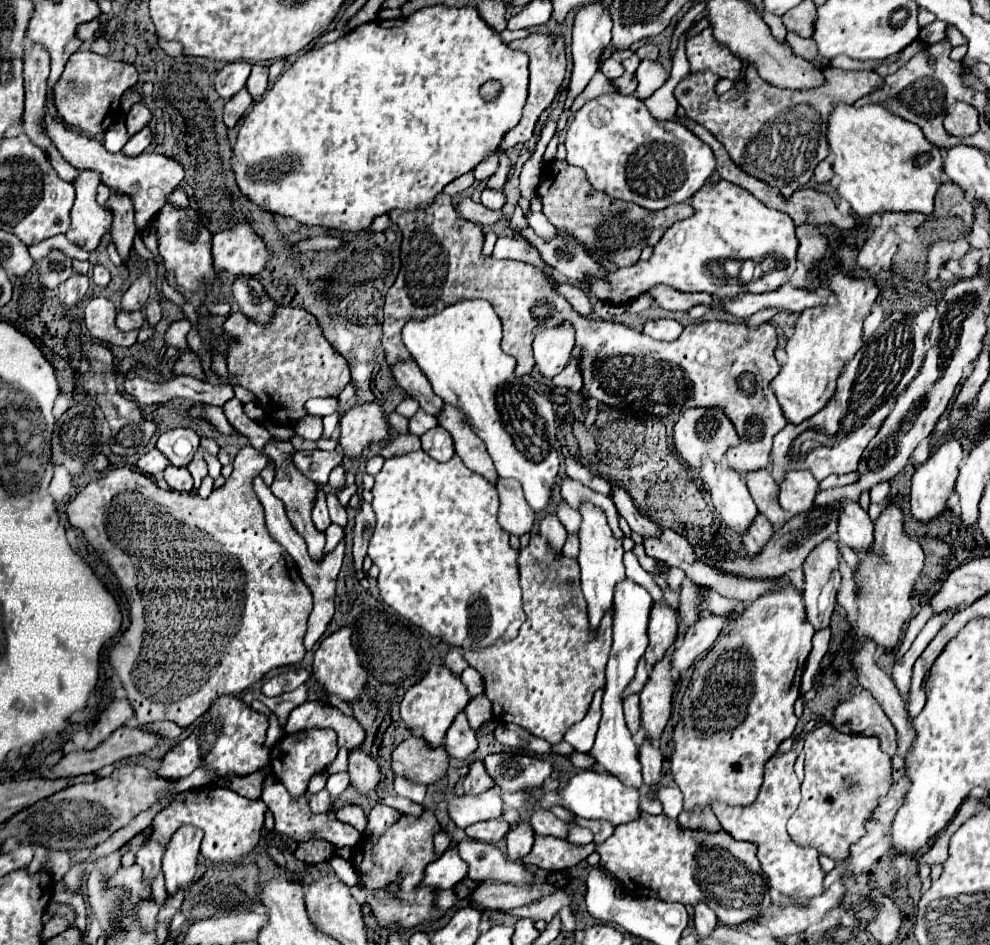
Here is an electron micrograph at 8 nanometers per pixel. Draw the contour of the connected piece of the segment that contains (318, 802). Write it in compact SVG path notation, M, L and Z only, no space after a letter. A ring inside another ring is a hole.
M324 788L324 790L318 792L318 794L310 794L310 796L308 796L308 806L310 806L310 810L312 810L314 814L328 812L328 810L332 808L332 804L330 804L330 796L328 796L328 790Z

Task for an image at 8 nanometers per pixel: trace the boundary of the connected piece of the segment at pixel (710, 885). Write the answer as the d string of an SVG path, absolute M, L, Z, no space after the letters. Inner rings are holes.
M642 812L638 820L616 826L616 832L592 850L600 854L600 866L612 872L630 896L650 896L664 902L706 902L726 926L738 926L770 906L768 880L758 864L756 846L734 840L728 832L680 830L678 820Z

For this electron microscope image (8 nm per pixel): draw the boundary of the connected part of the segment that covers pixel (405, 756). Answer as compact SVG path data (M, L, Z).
M412 734L394 750L392 770L400 776L408 776L412 782L428 786L440 780L448 770L446 748L444 744L430 748L426 740L418 740L418 736Z

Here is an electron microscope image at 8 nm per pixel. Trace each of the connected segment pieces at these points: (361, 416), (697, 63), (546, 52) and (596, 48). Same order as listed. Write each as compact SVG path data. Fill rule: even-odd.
M362 404L362 406L354 406L350 410L346 410L340 418L340 444L342 444L342 450L346 456L360 456L362 450L378 440L386 440L390 434L390 428L388 428L388 422L386 422L386 416L382 412L382 408L378 404Z
M706 28L696 36L688 36L686 56L690 62L690 72L714 70L722 78L734 80L740 90L744 88L744 80L740 80L742 60L736 58L726 46L722 46L714 40L712 28Z
M532 34L528 38L520 38L520 40L512 40L508 44L512 50L520 50L526 52L530 56L530 94L528 94L528 102L524 106L524 114L522 120L516 128L512 128L510 132L506 132L506 136L502 138L500 148L512 148L520 142L528 142L532 138L534 126L540 118L540 114L552 104L552 100L558 94L558 88L562 84L562 78L566 74L566 52L564 52L564 40L556 34Z
M600 2L594 4L586 4L582 10L576 10L576 18L574 18L574 28L572 28L572 56L574 56L574 70L572 70L572 80L568 86L568 96L566 96L566 104L564 104L564 112L572 106L574 98L586 88L586 84L590 82L590 78L594 76L594 72L600 66L600 56L604 52L604 48L610 44L610 32L612 32L612 16L610 10L604 8Z

